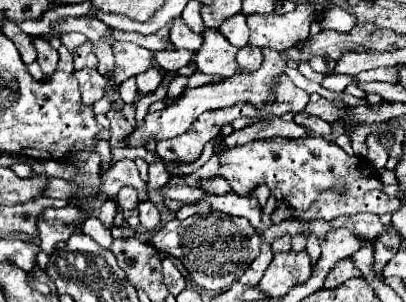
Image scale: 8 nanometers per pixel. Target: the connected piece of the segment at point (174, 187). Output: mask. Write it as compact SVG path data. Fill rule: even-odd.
M172 177L170 183L162 189L162 195L166 199L174 199L174 201L182 201L182 203L194 203L194 201L202 201L202 199L210 197L202 189L186 185L180 177Z

